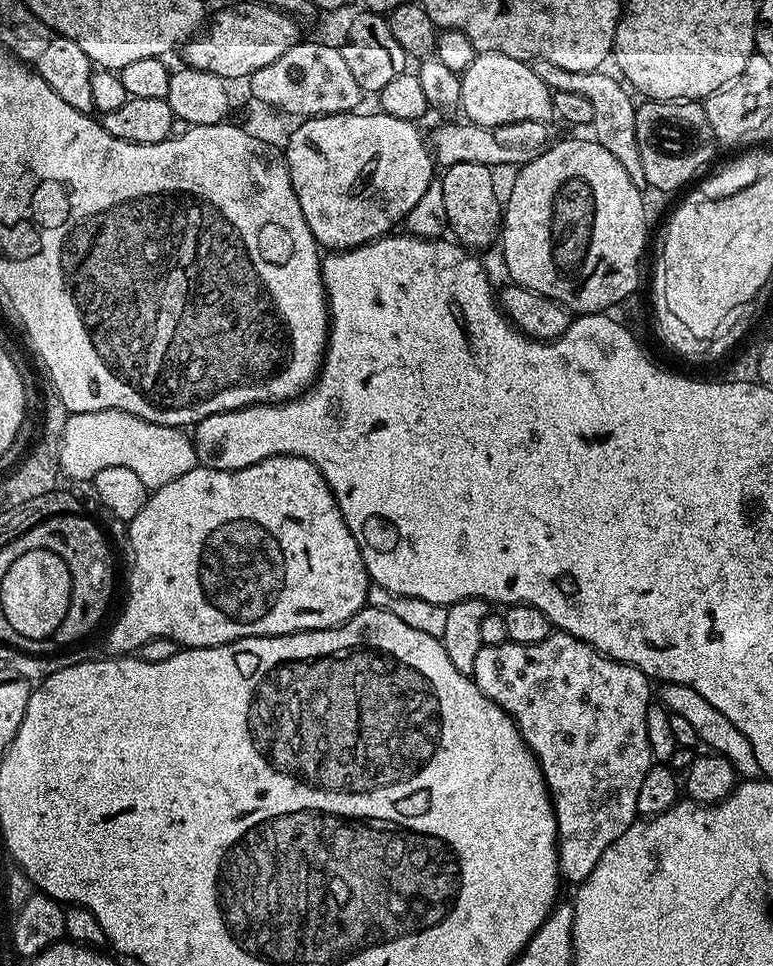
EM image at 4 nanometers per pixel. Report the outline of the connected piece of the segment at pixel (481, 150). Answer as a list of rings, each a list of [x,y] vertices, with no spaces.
[[[543,120],[514,122],[501,128],[487,128],[471,122],[464,124],[440,124],[430,132],[433,161],[441,169],[458,166],[458,162],[478,162],[482,166],[499,170],[503,164],[523,166],[534,162],[553,143],[554,135]]]

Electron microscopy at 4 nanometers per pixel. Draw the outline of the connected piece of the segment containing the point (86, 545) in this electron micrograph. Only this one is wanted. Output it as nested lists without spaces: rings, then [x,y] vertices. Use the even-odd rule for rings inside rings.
[[[71,512],[65,516],[46,518],[22,534],[29,550],[38,550],[36,544],[48,544],[48,550],[56,552],[70,570],[70,607],[62,623],[55,630],[53,639],[60,646],[66,646],[82,636],[88,636],[104,620],[112,604],[112,591],[116,588],[116,560],[112,557],[113,545],[105,529],[95,524],[85,514]]]

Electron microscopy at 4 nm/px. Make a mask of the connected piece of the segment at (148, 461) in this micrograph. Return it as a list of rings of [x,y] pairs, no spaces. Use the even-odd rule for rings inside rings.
[[[113,408],[74,412],[69,415],[62,434],[60,470],[67,478],[90,482],[98,470],[106,470],[106,466],[126,466],[142,478],[148,489],[155,490],[197,467],[196,445],[193,437],[184,432],[187,431],[146,422],[134,414]]]

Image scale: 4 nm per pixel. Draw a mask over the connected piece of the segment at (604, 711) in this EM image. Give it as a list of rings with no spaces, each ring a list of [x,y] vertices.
[[[553,631],[552,635],[542,638],[542,642],[533,644],[486,644],[482,650],[478,650],[478,659],[474,661],[474,670],[471,677],[475,680],[478,690],[486,698],[490,698],[504,711],[512,721],[520,728],[522,738],[528,744],[528,748],[536,756],[538,766],[544,775],[544,781],[548,792],[552,796],[552,809],[556,815],[556,834],[560,850],[560,874],[565,881],[572,886],[578,886],[586,878],[590,878],[590,870],[598,866],[598,858],[606,854],[606,850],[638,819],[636,807],[638,806],[638,790],[642,786],[646,774],[652,769],[654,763],[650,750],[650,738],[646,738],[646,714],[648,705],[653,703],[654,688],[650,683],[650,677],[642,670],[638,670],[633,664],[624,664],[620,660],[612,660],[609,656],[601,656],[596,648],[591,648],[586,642],[574,638],[569,632]]]

